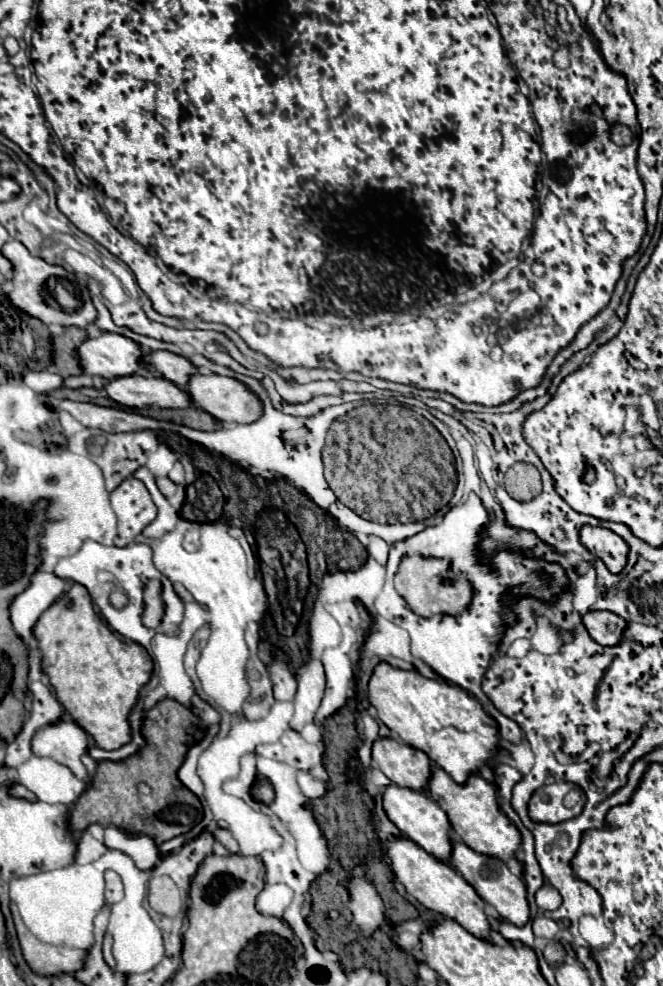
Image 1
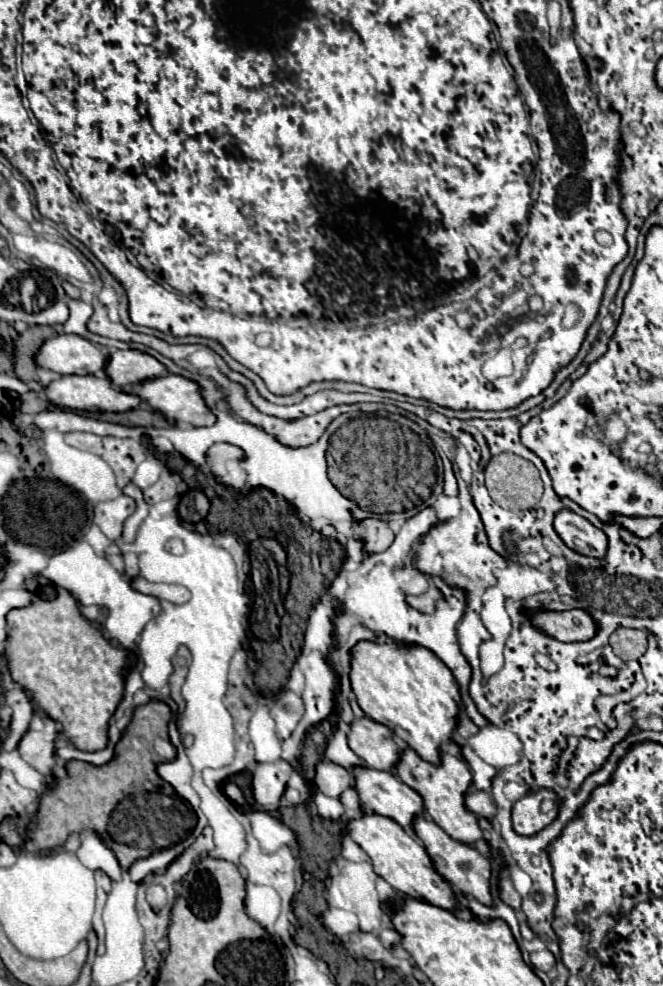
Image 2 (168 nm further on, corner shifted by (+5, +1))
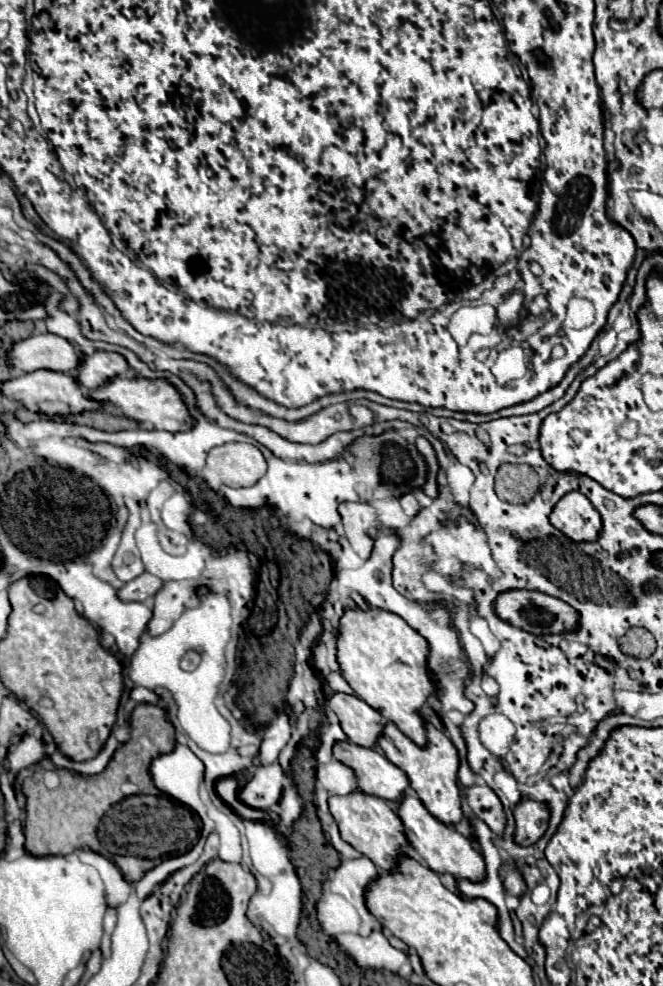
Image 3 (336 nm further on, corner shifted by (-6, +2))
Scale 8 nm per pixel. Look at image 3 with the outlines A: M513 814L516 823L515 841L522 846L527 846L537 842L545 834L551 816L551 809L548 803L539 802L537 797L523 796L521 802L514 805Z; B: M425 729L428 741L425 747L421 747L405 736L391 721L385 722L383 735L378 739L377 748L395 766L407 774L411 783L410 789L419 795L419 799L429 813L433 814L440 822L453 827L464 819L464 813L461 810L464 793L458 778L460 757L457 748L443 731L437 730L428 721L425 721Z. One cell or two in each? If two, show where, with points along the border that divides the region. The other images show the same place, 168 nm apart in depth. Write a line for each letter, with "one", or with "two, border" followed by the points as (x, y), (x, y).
A: one
B: one

